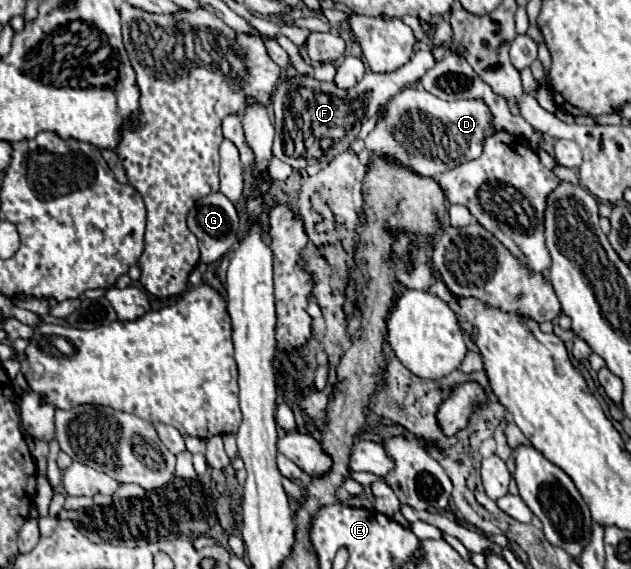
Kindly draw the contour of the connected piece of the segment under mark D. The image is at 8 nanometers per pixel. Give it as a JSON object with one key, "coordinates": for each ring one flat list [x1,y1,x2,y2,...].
{"coordinates":[[404,90,388,102,388,114,366,136,366,148,372,154,394,158,418,174,438,176,462,162,476,160,482,154,484,140,496,132,494,116,480,98,442,100,426,90]]}

